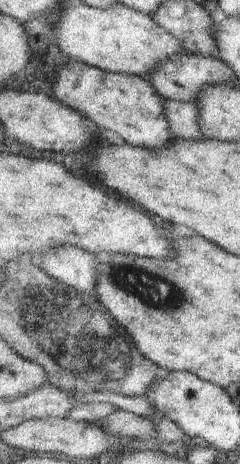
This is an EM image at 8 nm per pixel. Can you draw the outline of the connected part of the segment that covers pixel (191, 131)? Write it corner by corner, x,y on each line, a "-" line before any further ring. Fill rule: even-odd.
162,99
169,129
178,139
206,139
199,125
199,107
194,102

